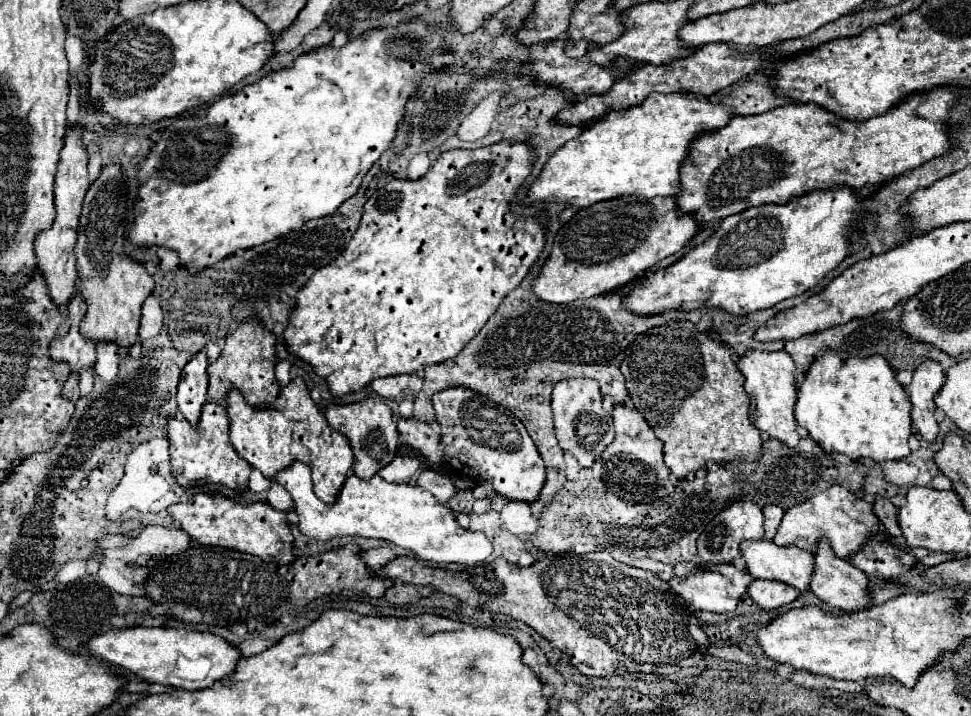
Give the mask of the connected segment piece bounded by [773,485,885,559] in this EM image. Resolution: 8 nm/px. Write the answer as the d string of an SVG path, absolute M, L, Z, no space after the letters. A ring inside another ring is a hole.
M833 485L825 489L823 493L811 497L809 501L803 501L801 505L795 505L785 511L783 521L773 537L773 543L777 545L797 545L809 553L815 551L815 543L819 537L825 537L829 545L833 547L837 557L849 557L855 553L873 533L883 533L885 529L879 527L879 519L875 517L871 503L857 499L849 489L843 485Z

